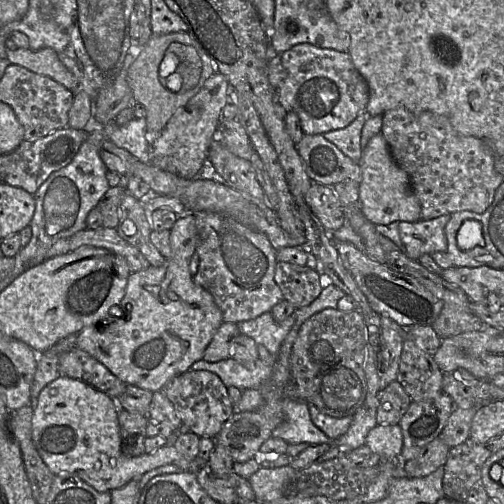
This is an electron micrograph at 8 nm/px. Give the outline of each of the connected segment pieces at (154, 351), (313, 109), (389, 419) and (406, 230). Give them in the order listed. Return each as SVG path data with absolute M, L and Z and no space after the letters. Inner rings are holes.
M185 211L171 229L172 252L164 264L132 272L121 302L122 316L111 315L80 330L76 347L100 361L123 382L151 391L162 391L170 379L203 359L206 347L224 321L212 294L193 281L189 270L198 242L194 214Z
M298 44L283 53L273 53L268 61L268 79L284 109L299 116L304 134L323 135L348 126L360 113L365 112L369 100L367 83L355 68L348 52L319 48L311 44Z
M397 381L391 382L379 393L376 419L378 425L399 425L412 399Z
M446 214L430 220L399 222L399 234L406 247L405 254L418 261L423 254L446 252L445 226L449 219L450 214Z

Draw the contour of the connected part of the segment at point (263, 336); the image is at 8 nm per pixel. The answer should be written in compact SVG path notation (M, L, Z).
M265 312L254 319L236 324L242 334L251 337L257 344L263 345L276 357L294 322L294 314L282 322L276 322L271 312Z

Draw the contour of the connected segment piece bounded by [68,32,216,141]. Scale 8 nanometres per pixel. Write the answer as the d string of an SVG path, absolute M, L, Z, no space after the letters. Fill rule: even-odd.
M173 32L164 35L155 35L150 38L148 43L142 48L139 56L134 62L134 57L127 54L123 67L114 82L108 87L100 90L95 104L85 91L73 92L74 102L68 114L68 127L78 130L85 130L86 125L92 116L101 124L114 121L116 116L123 109L132 106L133 103L141 103L146 108L146 127L151 136L151 141L158 138L169 120L175 112L183 107L192 97L194 97L203 87L205 81L216 73L216 69L203 48L189 36L187 32ZM181 43L194 48L202 62L202 72L197 85L184 93L174 93L168 88L168 83L164 78L162 83L159 75L159 67L164 55L171 44Z

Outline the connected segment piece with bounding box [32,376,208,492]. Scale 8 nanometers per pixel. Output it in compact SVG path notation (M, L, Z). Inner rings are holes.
M59 376L41 390L32 405L33 442L51 472L55 475L60 472L75 474L98 491L112 491L122 487L130 480L138 479L149 470L165 464L174 464L182 471L197 471L208 462L198 456L189 461L176 450L175 446L168 444L152 453L143 453L135 457L124 455L121 451L118 405L115 399L79 379Z

